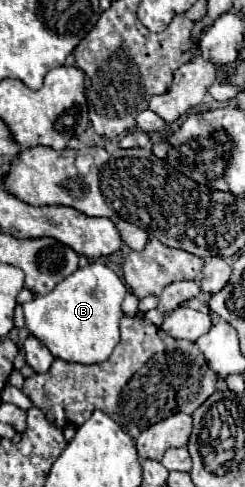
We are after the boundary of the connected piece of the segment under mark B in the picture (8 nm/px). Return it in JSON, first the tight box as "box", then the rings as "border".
{"box":[25,263,127,365],"border":[[[89,263],[57,283],[51,293],[37,295],[25,303],[25,327],[53,357],[83,365],[103,363],[119,343],[119,321],[123,317],[121,303],[125,295],[127,287],[113,269],[103,263]]]}

